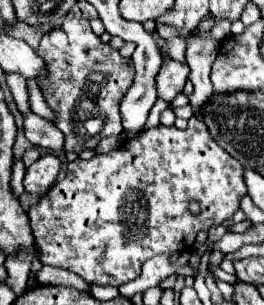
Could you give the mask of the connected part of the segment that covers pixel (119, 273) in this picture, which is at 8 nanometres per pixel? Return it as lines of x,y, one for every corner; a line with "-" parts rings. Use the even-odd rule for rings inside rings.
191,117
183,131
157,125
141,131
107,155
95,155
89,161
75,159
69,163
65,179
57,181
37,205
29,207
27,215
43,265
73,271
87,283
119,287
137,279
147,259
161,253
191,251
195,235
229,219
239,209
239,199
243,195
247,195
243,165
211,139
201,119
-
193,199
199,201
201,215
189,213
187,205

